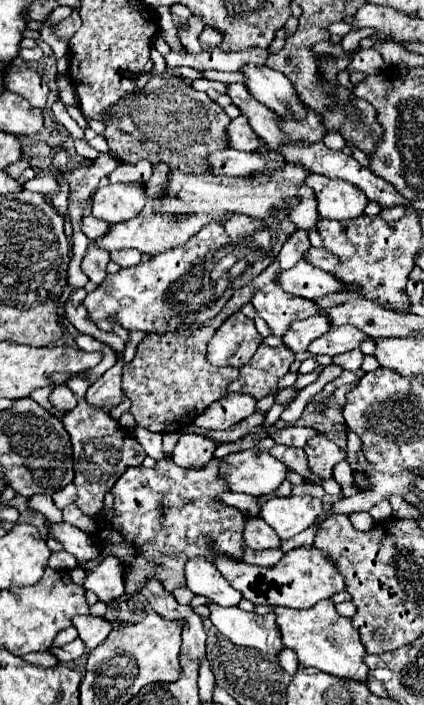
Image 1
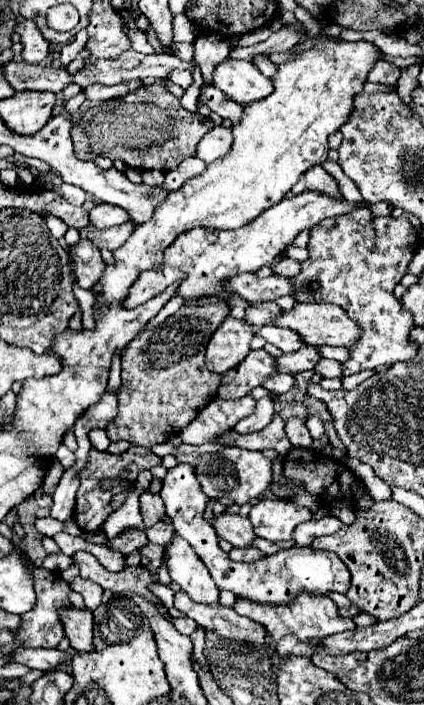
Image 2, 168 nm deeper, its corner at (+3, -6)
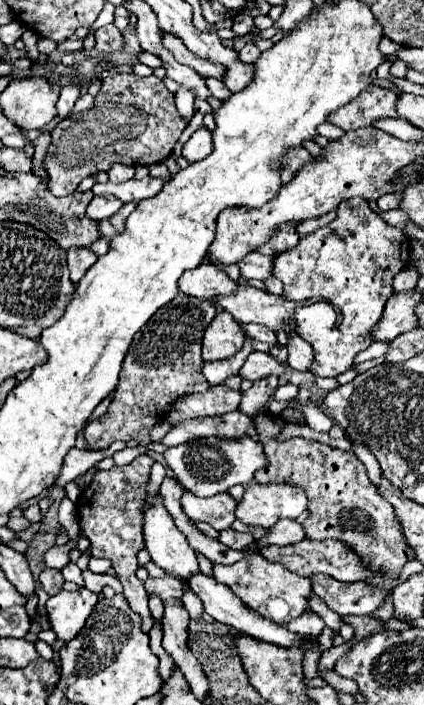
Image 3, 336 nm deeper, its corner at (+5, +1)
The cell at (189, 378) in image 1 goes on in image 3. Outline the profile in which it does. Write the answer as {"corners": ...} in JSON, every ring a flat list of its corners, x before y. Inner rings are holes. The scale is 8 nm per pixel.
{"corners":[[178,294,174,302,168,302,142,326,134,336,130,350,124,360,120,382,114,390,114,398,108,412,86,426,86,442,90,450,108,448,116,440,136,442,138,446,150,444,150,430,160,424,172,402,186,394,206,392,210,384,202,376,204,360,200,356,202,336,206,326,214,318,214,304]]}

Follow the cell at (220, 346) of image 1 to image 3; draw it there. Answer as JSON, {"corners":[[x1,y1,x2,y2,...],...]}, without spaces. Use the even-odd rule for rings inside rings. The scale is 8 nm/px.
{"corners":[[220,310,204,332,202,358,206,362,226,360,234,356,238,350,242,350,244,340,246,340,246,334,242,326,234,322,234,318,226,314,226,310]]}

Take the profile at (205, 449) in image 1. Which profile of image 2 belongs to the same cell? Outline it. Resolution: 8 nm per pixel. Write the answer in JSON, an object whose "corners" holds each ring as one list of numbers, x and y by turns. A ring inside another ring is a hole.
{"corners":[[176,465,162,479,160,497,164,501,166,515,170,517,176,533,184,537,196,555,208,567,212,579,220,589,228,589,240,597,248,597,260,603,288,603,296,593,316,593,326,595,328,591,346,593,350,587,350,571,340,561,336,553,316,551,312,547,290,547,280,549,274,555,266,555,254,563,236,563,232,561,220,547,218,537,212,525,204,519,204,509,208,497,202,493,200,483,196,481,196,473,192,473,192,465]]}

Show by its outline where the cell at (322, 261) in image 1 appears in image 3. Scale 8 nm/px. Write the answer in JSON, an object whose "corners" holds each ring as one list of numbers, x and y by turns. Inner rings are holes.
{"corners":[[248,254,242,262,238,262,240,274,246,276,248,280,264,280,266,276,272,276,274,272,274,256,264,256,264,254]]}

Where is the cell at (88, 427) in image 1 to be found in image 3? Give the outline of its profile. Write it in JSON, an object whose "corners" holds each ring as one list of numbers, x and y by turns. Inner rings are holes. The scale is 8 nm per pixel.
{"corners":[[148,454,136,456,126,466,112,466,110,470,98,470,94,480,82,490,76,512,80,530,92,542,92,556,110,558,112,568,116,570,118,580,124,586,124,596,130,602,130,608,142,616,142,630,148,632,152,628,152,618,148,610,148,594,142,582,136,578,138,562,136,554,144,548,142,538,142,502,146,502,146,484,150,478,150,468,156,460]]}

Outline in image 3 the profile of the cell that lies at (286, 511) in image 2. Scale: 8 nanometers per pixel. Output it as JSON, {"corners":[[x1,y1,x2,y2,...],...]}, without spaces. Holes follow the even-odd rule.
{"corners":[[250,484,238,502,236,518,246,526,270,528,282,518,298,518,306,510,306,494,288,484]]}

